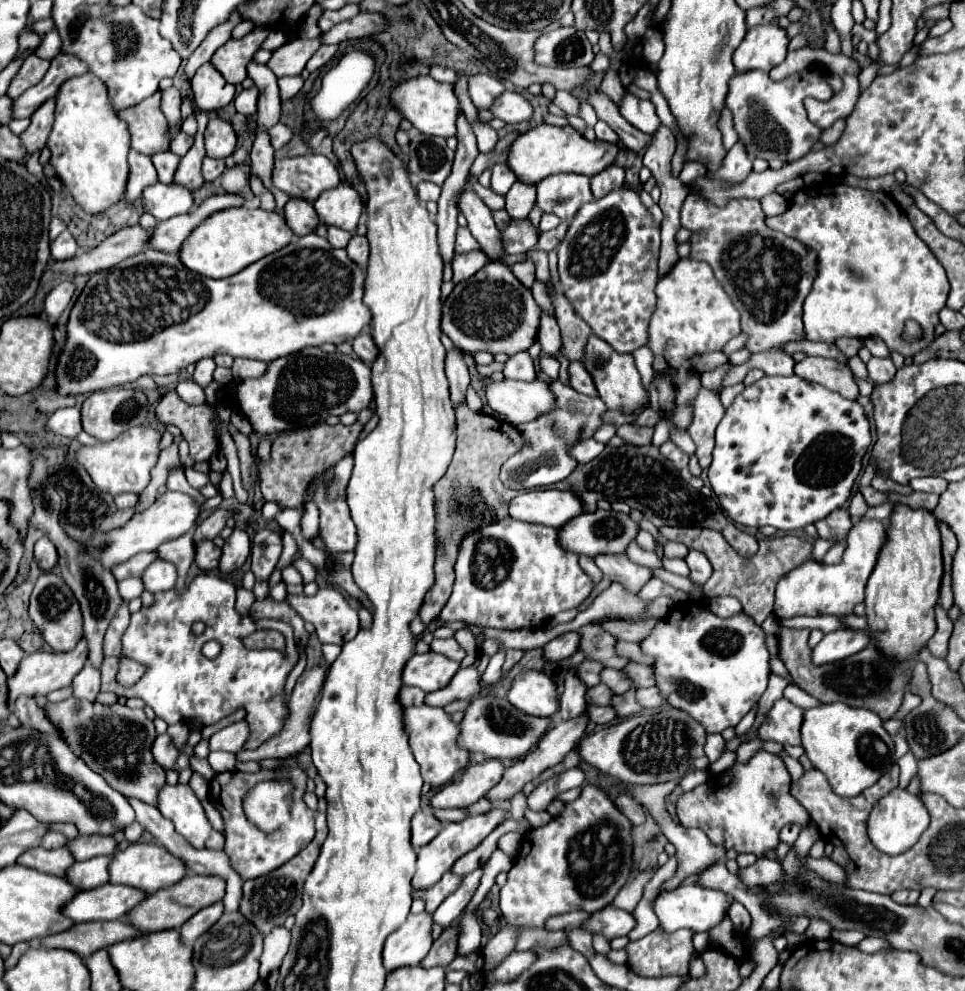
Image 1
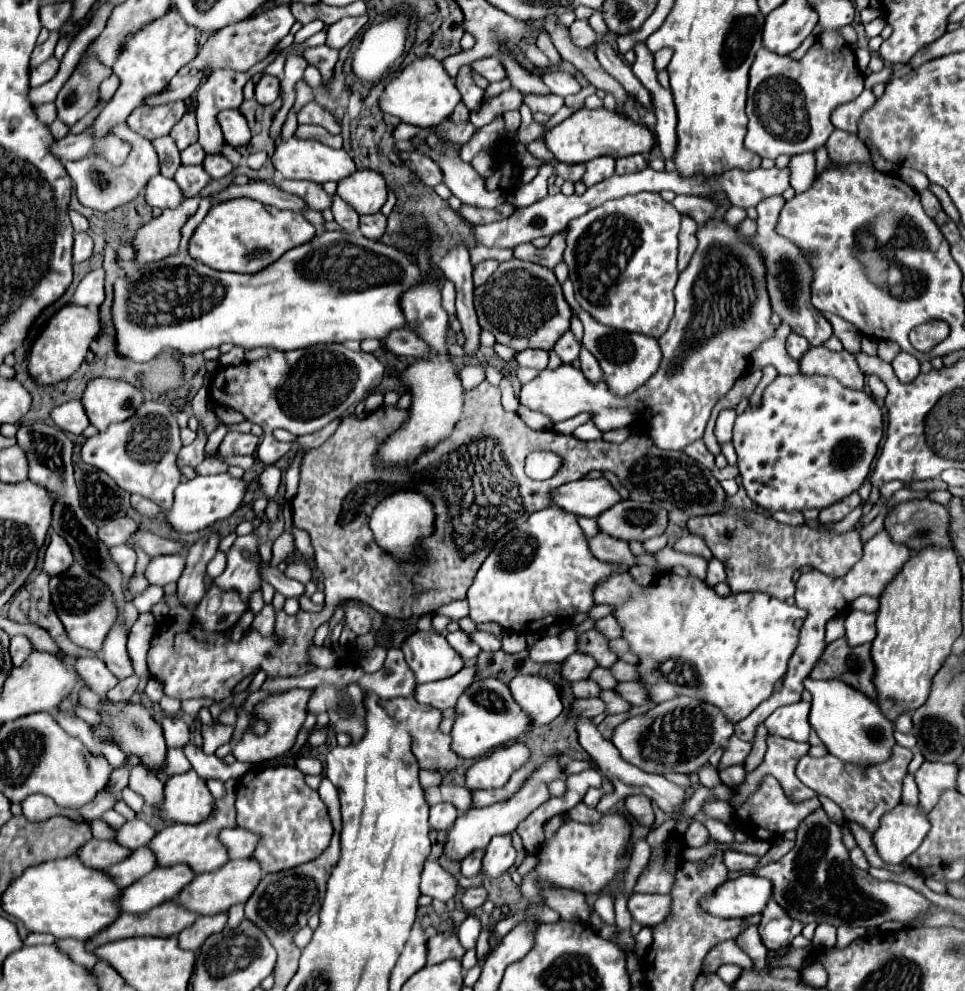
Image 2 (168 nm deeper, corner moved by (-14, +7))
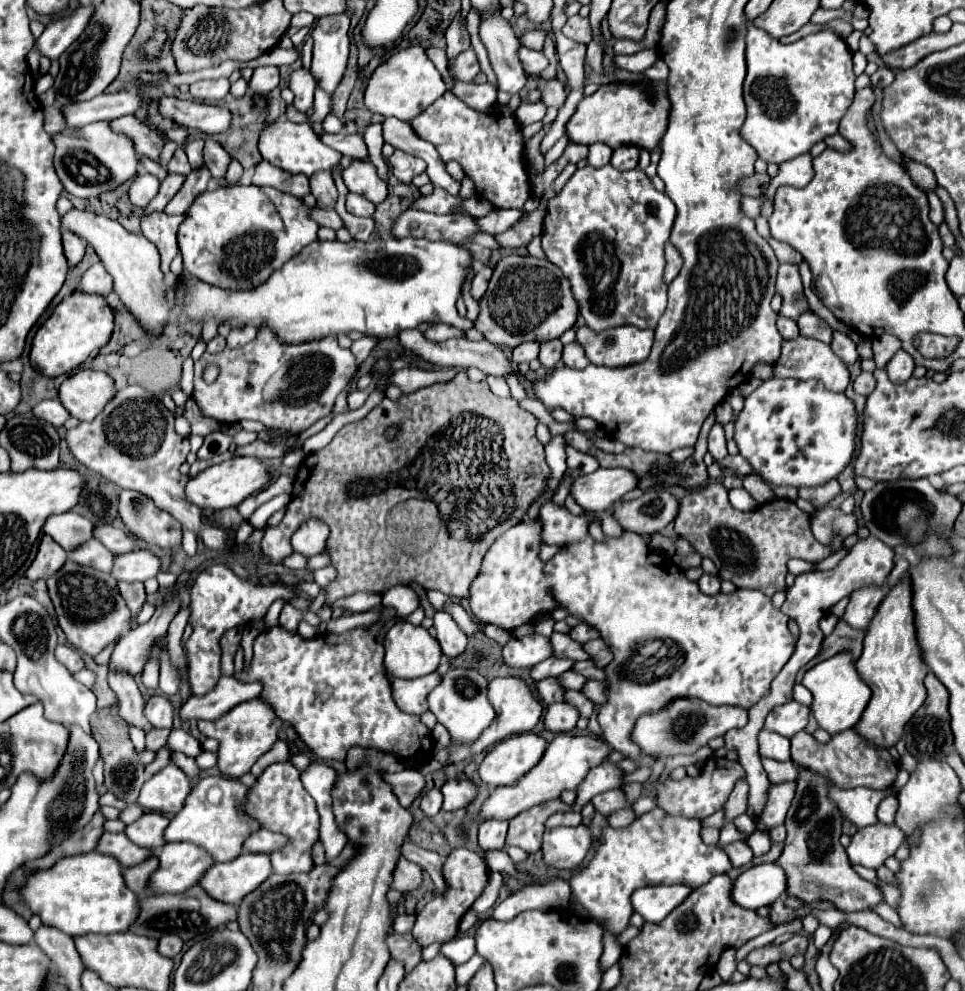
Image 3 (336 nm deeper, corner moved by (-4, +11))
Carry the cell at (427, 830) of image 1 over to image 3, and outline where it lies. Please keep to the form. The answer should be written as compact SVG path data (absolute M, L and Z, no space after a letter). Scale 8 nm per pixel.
M430 788L422 792L422 800L420 800L420 810L426 816L436 816L442 808L442 792L438 788Z

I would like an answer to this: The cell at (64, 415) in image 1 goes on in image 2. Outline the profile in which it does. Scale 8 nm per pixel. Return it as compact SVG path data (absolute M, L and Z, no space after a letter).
M70 400L70 402L54 408L50 416L60 430L72 432L72 434L82 434L84 428L90 424L80 400Z

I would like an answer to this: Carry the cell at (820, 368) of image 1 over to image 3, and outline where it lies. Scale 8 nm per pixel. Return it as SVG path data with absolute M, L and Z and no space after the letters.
M794 338L794 340L784 340L782 342L782 354L778 362L774 364L774 376L776 378L796 378L796 380L822 380L826 390L832 392L844 392L846 386L850 384L850 372L846 364L832 352L832 348L820 340L814 338Z

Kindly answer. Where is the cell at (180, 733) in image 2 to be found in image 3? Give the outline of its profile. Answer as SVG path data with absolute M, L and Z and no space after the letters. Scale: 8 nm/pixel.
M152 696L146 702L144 716L150 720L154 728L172 728L174 720L174 708L166 696Z

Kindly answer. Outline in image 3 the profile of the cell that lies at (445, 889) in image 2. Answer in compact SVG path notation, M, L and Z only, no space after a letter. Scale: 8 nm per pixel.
M398 858L396 868L392 872L390 888L398 892L412 892L422 884L422 868L414 866L414 862L406 862L406 858Z

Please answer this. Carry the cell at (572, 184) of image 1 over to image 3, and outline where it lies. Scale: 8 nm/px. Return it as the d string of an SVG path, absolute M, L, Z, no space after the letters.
M592 144L590 154L588 154L588 164L592 164L594 168L600 168L600 166L610 162L612 152L614 150L610 146L606 146L606 144Z

